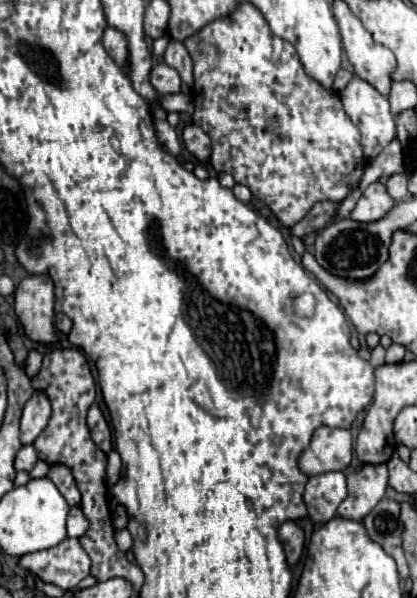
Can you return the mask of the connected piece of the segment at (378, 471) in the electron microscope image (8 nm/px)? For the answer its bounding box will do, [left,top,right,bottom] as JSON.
[337,464,389,520]

